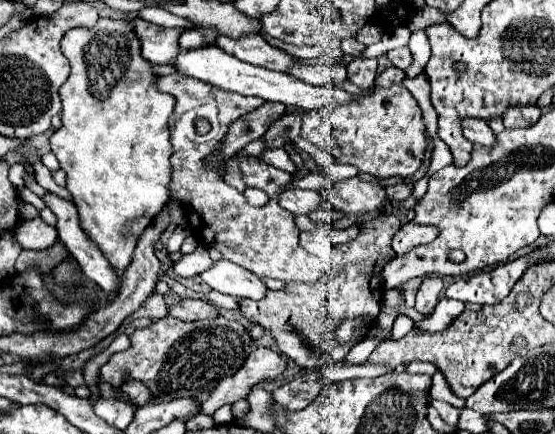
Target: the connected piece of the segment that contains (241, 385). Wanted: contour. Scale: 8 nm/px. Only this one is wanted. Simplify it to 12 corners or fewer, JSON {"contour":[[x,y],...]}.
{"contour":[[255,348],[235,375],[223,379],[199,413],[245,399],[253,385],[279,377],[285,361]]}

